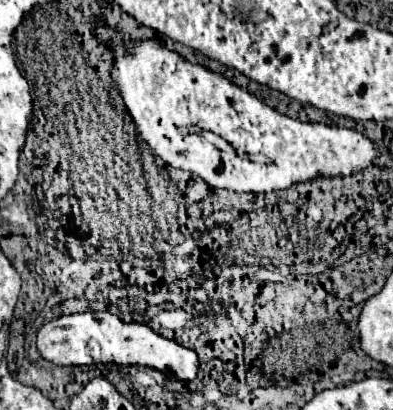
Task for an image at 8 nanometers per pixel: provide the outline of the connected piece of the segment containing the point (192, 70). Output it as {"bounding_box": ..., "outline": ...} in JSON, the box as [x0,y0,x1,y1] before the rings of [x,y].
{"bounding_box":[92,19,376,193],"outline":[[[94,19],[92,35],[112,51],[114,63],[110,77],[136,123],[142,139],[150,145],[166,165],[188,171],[204,179],[212,187],[244,193],[268,193],[288,189],[292,183],[310,181],[318,175],[348,177],[372,163],[376,147],[370,139],[353,129],[324,123],[302,122],[290,119],[276,109],[262,103],[252,93],[244,93],[224,75],[212,73],[208,67],[182,61],[182,55],[150,39],[124,39],[116,27]]]}

